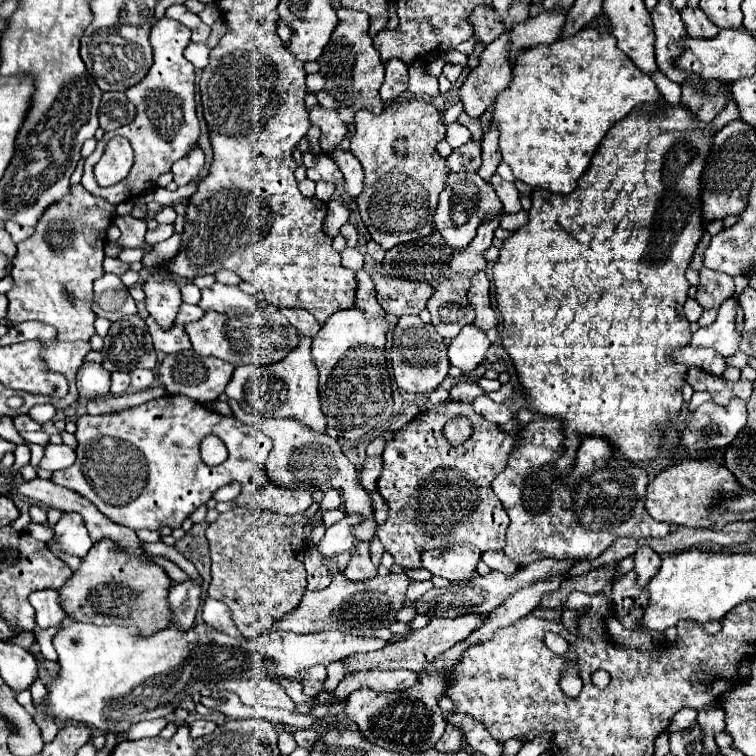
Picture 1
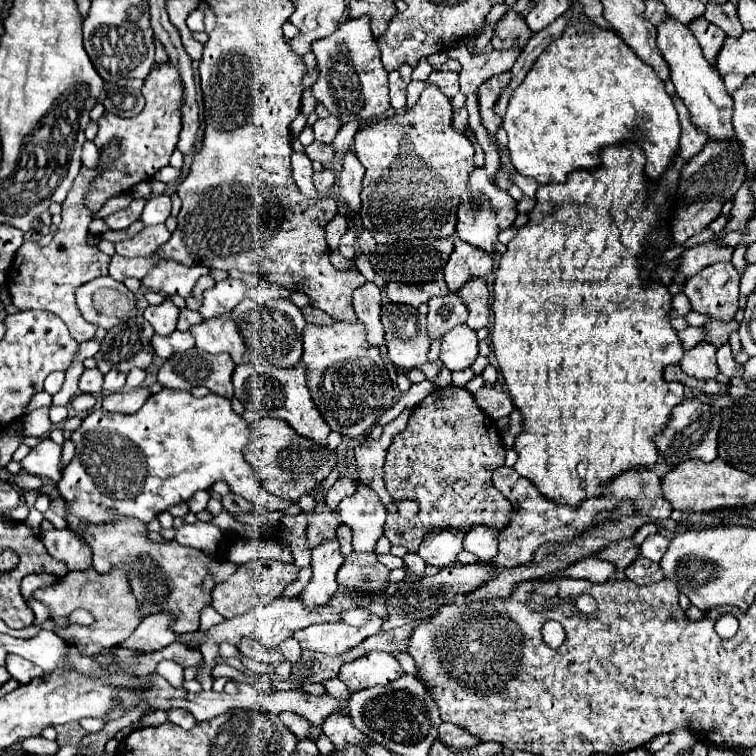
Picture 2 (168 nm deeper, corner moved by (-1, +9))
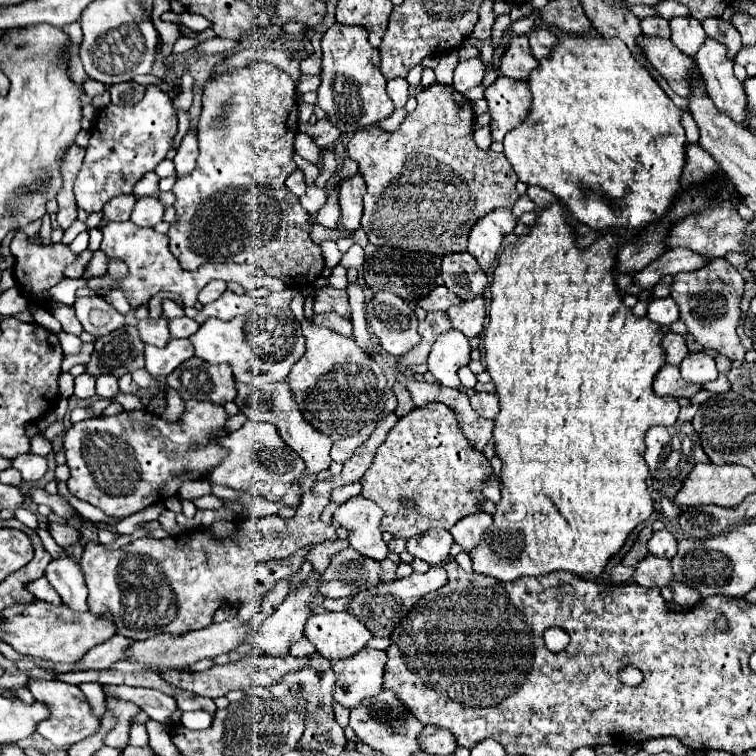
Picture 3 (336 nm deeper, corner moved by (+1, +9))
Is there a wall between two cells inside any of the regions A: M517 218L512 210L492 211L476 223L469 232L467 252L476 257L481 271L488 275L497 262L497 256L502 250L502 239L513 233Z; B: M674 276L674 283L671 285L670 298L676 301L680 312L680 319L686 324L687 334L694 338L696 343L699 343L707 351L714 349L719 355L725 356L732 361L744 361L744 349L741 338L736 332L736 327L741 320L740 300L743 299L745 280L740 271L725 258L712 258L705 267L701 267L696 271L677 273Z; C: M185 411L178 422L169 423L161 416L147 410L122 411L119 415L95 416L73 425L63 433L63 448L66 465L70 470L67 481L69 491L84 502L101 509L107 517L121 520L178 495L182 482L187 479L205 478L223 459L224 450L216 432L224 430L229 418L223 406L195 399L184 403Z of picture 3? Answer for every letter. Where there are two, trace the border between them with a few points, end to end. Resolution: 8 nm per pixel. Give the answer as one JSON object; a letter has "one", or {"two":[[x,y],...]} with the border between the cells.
{"A":"one","B":"one","C":"one"}

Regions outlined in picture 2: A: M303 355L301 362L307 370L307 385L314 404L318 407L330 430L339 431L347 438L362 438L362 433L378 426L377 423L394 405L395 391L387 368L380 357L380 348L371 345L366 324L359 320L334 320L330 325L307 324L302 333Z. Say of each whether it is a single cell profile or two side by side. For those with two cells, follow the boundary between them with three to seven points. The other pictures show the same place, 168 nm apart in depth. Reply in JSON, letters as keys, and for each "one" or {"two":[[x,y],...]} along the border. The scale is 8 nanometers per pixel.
{"A":"one"}

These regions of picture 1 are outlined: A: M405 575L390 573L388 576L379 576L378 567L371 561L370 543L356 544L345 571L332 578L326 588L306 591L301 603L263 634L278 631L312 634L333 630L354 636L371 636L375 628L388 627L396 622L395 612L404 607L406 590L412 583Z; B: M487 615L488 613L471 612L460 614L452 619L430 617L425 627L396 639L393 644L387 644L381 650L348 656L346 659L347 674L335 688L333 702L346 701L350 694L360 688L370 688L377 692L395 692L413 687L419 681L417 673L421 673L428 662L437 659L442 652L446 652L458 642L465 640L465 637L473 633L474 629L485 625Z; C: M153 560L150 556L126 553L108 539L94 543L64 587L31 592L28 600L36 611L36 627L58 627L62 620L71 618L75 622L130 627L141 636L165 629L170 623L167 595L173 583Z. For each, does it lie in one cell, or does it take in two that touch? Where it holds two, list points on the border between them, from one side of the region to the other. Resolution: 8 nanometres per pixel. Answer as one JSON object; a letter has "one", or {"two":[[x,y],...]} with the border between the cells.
{"A":{"two":[[342,572],[347,579],[353,581],[378,575]]},"B":{"two":[[347,673],[364,669],[371,670],[373,668],[384,670],[407,669],[416,673]]},"C":{"two":[[57,590],[58,604],[68,617]]}}

